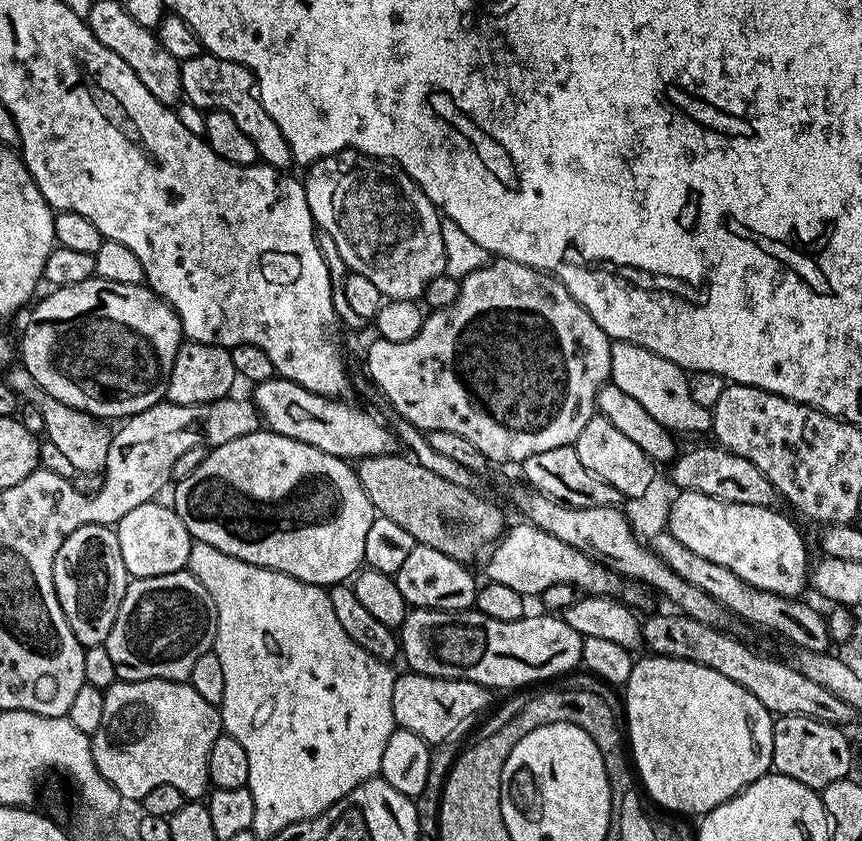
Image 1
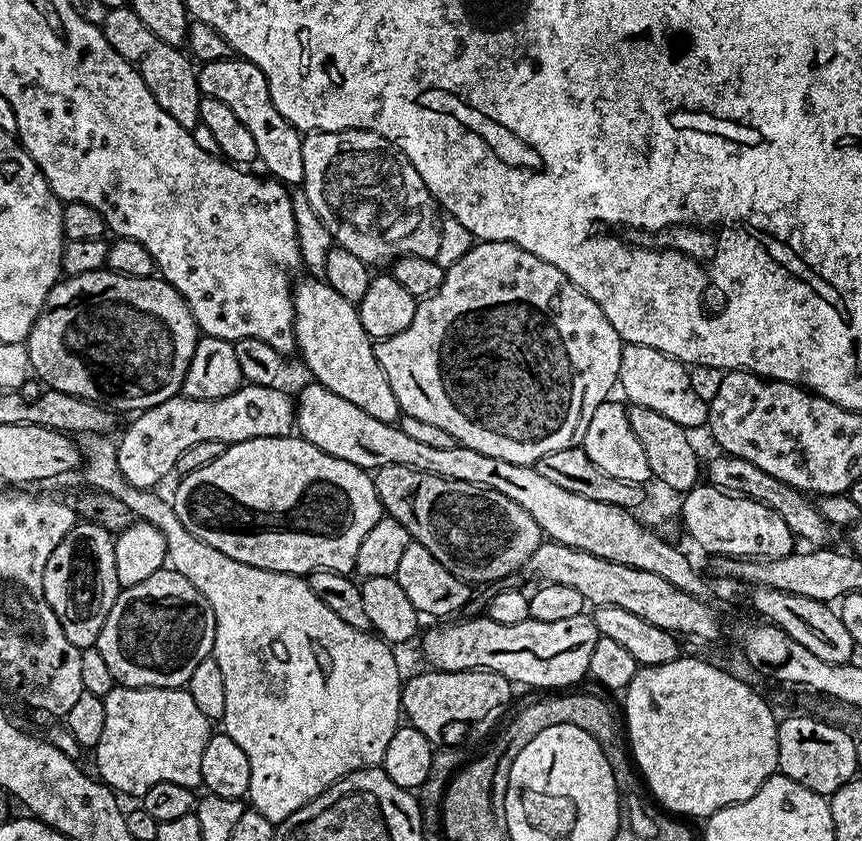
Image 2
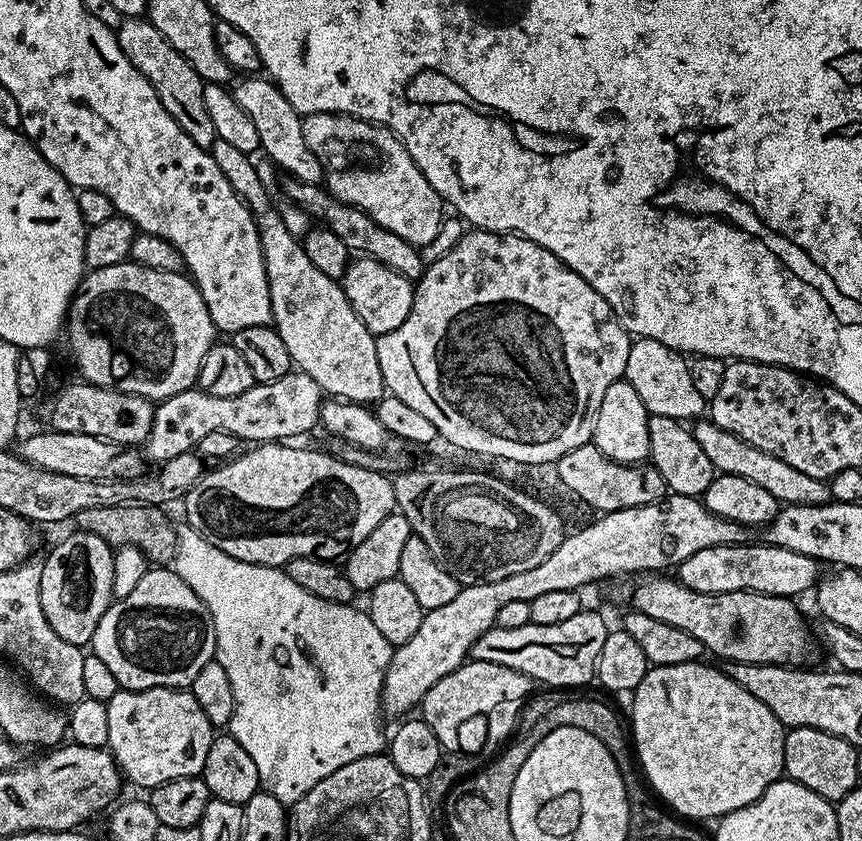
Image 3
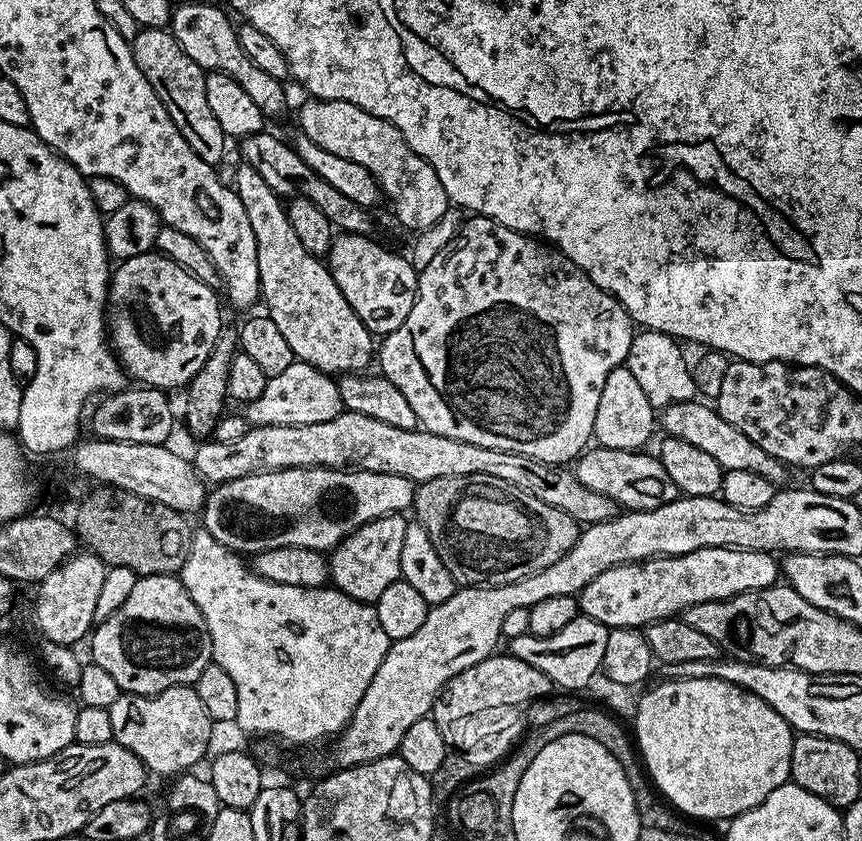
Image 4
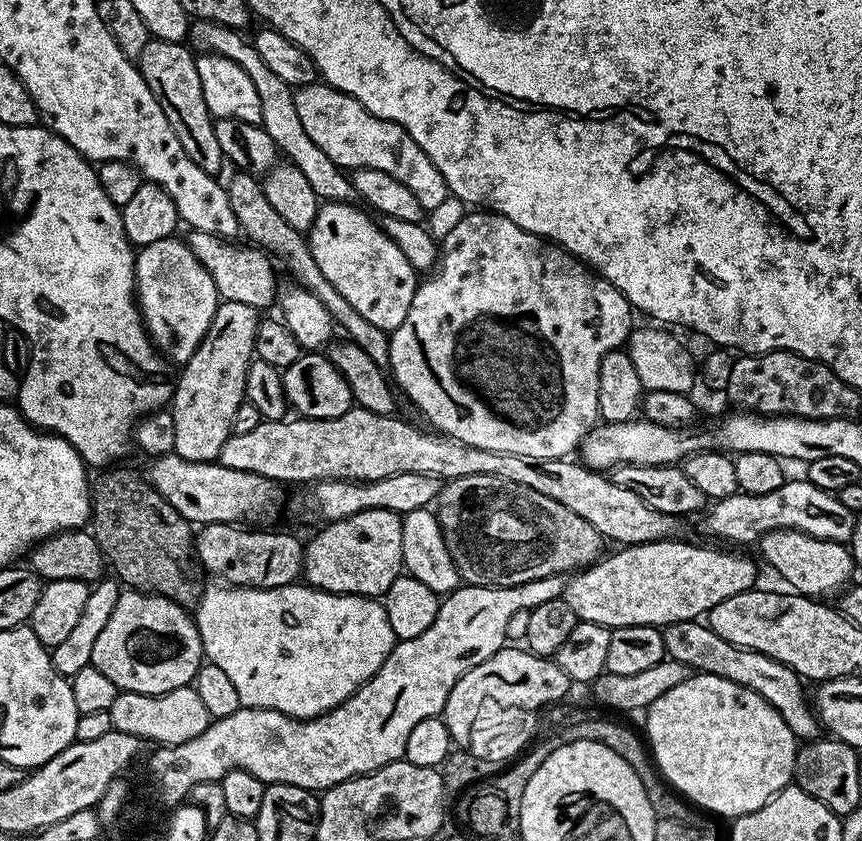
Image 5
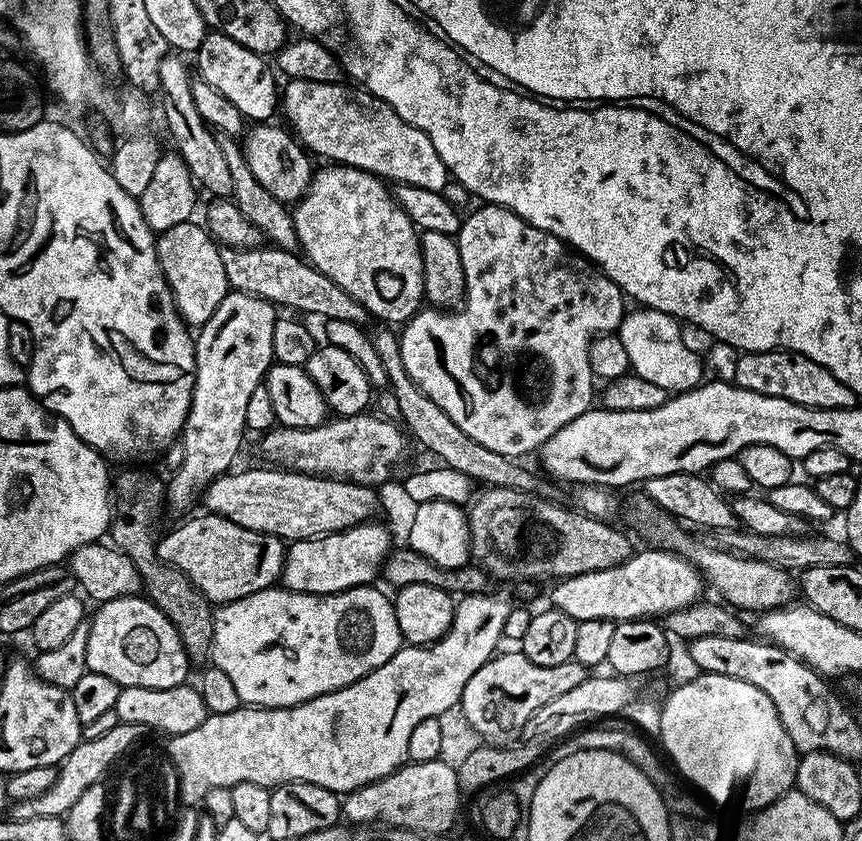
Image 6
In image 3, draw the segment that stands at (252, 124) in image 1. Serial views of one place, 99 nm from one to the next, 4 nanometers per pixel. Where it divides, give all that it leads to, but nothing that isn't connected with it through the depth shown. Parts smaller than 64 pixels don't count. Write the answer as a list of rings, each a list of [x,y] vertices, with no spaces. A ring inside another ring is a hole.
[[[248,74],[237,79],[231,85],[230,91],[234,102],[238,102],[238,106],[246,110],[250,122],[254,122],[263,155],[272,160],[281,173],[311,184],[320,184],[325,179],[324,165],[316,157],[314,150],[306,146],[306,138],[302,138],[301,113],[296,112],[294,106],[290,106],[290,102],[271,79],[260,74]]]

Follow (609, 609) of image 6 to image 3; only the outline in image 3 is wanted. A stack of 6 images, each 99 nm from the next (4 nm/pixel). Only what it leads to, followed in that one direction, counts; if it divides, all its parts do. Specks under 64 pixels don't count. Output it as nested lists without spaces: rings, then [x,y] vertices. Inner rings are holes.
[[[745,542],[723,544],[698,550],[698,554],[690,554],[690,558],[678,566],[678,579],[690,590],[698,590],[702,594],[761,592],[771,596],[800,598],[807,588],[808,591],[815,589],[818,583],[816,568],[818,561],[806,554],[798,554],[767,542]]]

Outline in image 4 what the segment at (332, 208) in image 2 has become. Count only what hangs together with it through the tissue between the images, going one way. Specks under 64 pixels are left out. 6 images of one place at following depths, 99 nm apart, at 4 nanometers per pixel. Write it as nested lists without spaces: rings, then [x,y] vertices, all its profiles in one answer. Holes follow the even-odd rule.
[[[308,98],[305,101],[300,108],[299,131],[322,150],[330,150],[330,154],[338,154],[338,158],[350,158],[358,162],[358,166],[366,166],[368,173],[380,184],[383,199],[392,203],[392,212],[402,227],[423,230],[434,226],[434,222],[438,222],[438,218],[446,214],[450,201],[442,182],[438,182],[438,174],[434,174],[434,166],[430,166],[430,162],[422,159],[417,152],[410,150],[406,138],[402,138],[402,134],[394,125],[350,102],[315,98]]]

